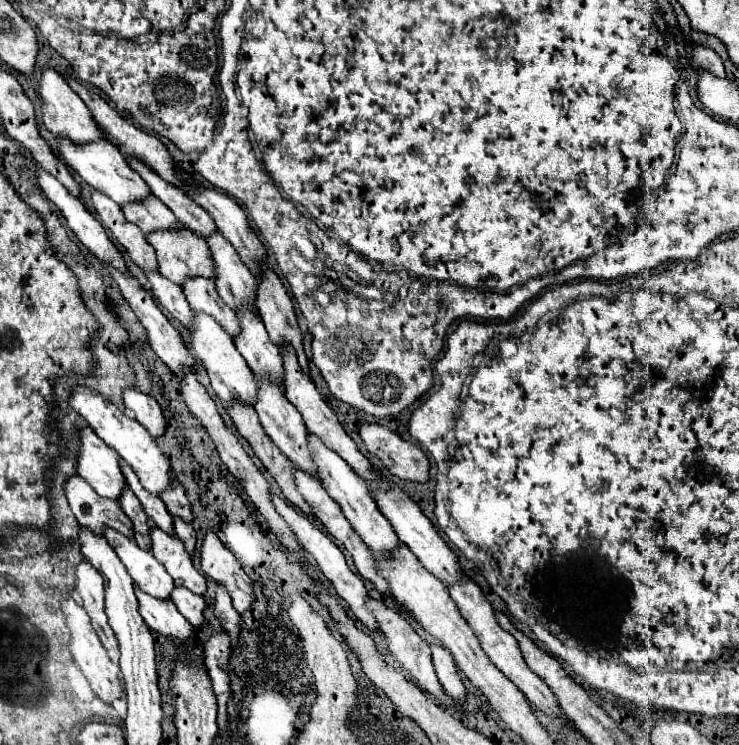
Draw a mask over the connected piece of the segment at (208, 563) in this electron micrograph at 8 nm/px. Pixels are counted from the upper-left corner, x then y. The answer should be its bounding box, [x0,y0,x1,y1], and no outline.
[201,529,253,613]

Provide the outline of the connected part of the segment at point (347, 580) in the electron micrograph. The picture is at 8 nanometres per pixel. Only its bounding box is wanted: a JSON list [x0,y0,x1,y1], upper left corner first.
[271,493,375,629]

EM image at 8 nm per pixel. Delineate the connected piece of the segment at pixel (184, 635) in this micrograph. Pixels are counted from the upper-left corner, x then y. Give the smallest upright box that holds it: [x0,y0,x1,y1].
[135,587,193,641]

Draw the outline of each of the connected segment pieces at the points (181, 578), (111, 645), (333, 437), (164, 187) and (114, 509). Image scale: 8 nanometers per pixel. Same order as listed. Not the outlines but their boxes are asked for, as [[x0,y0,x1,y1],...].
[[151,525,205,595],[73,561,117,653],[279,343,379,481],[125,155,213,237],[65,475,133,537]]

